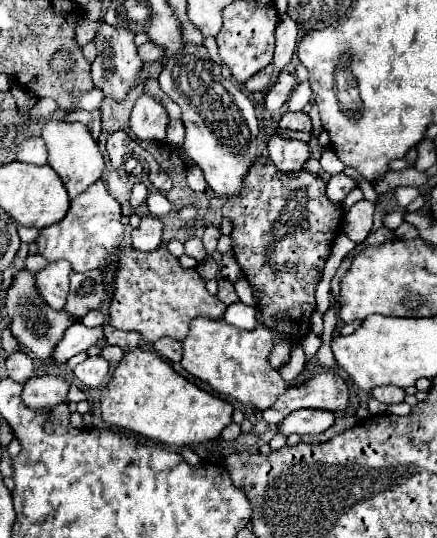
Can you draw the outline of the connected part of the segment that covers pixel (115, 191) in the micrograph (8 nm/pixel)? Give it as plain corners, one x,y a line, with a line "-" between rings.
107,168
107,170
105,170
105,184
107,184
107,190
109,190
111,196
123,206
123,214
125,214
125,216
135,214
135,210
129,206
131,188
133,188
135,182
151,184
145,174
143,174
143,176
133,176
133,174
127,174
127,172
123,172
123,170
115,170
115,168

